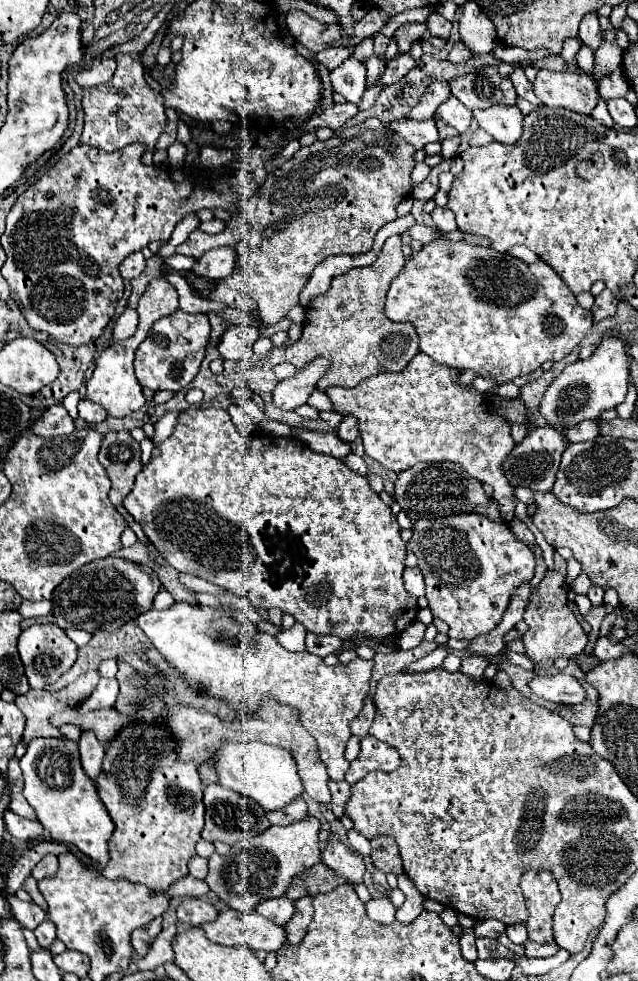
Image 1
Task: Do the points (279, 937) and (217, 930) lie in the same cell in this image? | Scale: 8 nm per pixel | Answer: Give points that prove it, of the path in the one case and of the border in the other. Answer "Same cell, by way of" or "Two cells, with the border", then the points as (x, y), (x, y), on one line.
Same cell, by way of (259, 926)

